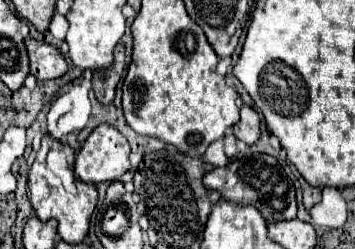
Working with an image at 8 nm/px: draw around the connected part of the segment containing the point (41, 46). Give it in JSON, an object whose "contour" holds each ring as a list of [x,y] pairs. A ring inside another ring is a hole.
{"contour":[[[28,37],[26,49],[30,55],[30,73],[36,77],[36,81],[58,79],[68,71],[68,63],[58,47]]]}

